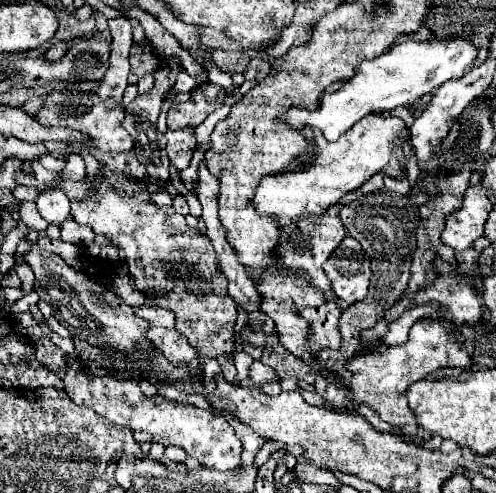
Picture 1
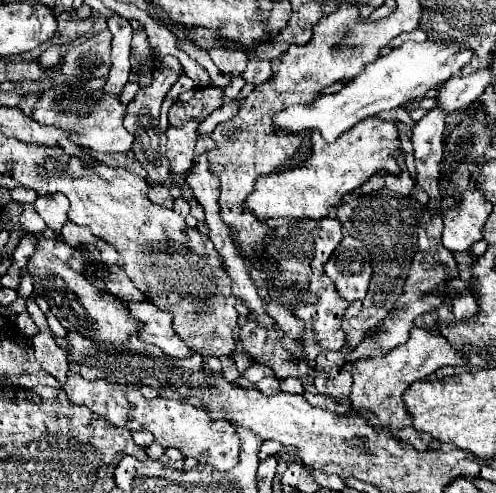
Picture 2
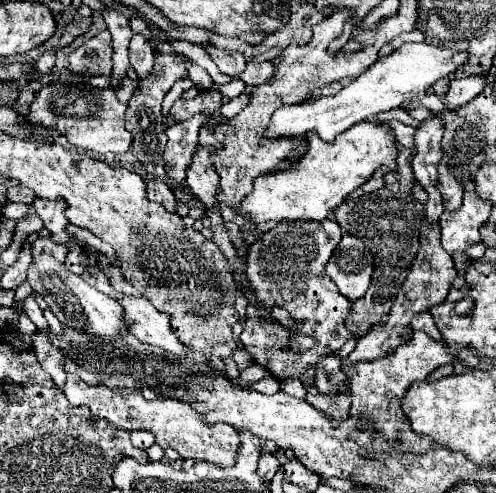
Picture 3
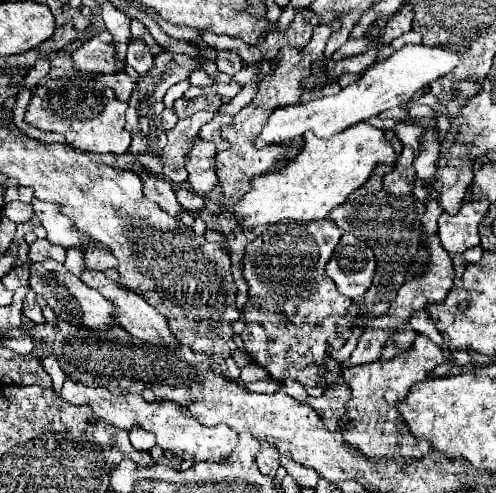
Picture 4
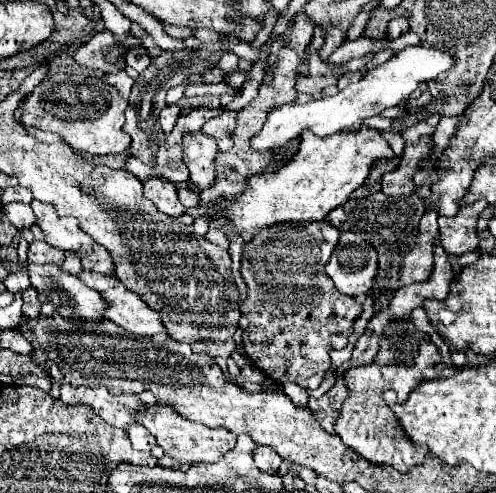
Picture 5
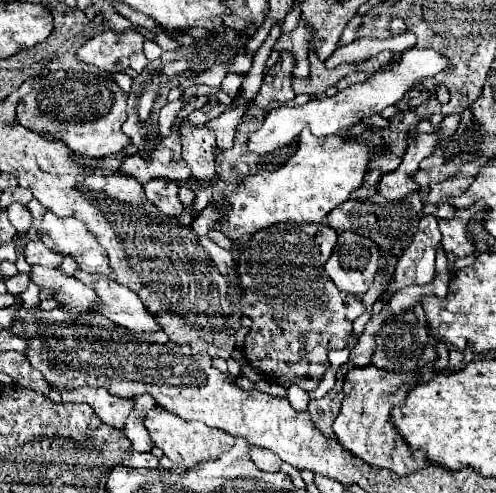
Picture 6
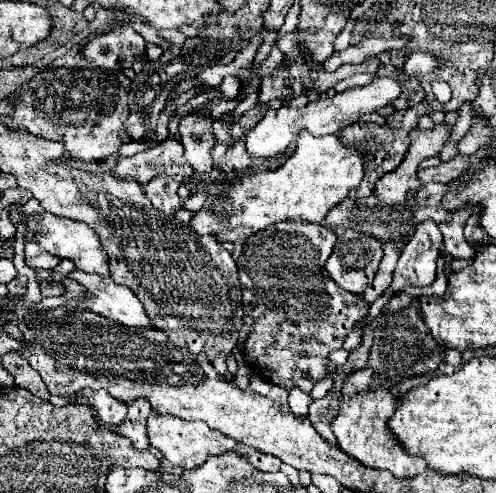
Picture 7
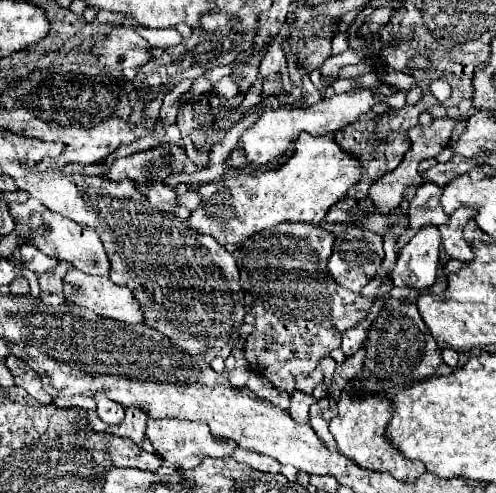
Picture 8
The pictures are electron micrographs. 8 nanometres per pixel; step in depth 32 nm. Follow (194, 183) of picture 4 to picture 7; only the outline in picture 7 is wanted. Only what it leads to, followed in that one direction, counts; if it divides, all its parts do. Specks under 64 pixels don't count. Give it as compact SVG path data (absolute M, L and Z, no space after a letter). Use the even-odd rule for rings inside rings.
M188 114L180 122L180 136L184 146L184 158L190 162L194 174L210 174L212 148L216 144L210 122L196 120L194 114Z

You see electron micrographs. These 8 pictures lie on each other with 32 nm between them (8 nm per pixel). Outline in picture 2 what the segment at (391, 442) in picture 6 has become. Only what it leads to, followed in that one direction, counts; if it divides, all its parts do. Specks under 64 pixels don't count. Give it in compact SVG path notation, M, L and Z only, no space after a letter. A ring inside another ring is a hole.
M414 326L404 346L396 346L380 358L360 358L344 366L344 370L352 374L352 394L350 394L352 410L368 408L372 414L380 418L380 422L388 426L388 432L392 436L400 438L406 444L412 444L416 450L426 450L432 436L428 436L426 432L416 432L416 428L412 428L412 416L408 416L408 408L404 408L404 392L412 382L424 380L428 374L436 372L442 366L466 366L466 364L468 364L466 354L462 350L456 350L444 338L438 326L434 326L434 330Z

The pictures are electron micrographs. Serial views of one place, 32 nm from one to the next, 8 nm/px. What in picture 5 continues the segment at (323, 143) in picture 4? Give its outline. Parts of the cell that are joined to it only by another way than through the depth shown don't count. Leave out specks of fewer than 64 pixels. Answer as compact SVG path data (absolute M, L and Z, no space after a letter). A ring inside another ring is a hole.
M370 126L352 128L328 138L318 138L312 132L302 132L298 154L276 172L262 172L248 180L248 190L236 200L218 198L218 214L232 220L234 228L242 234L254 234L262 226L278 222L314 222L324 220L330 210L344 204L348 196L364 184L374 162L392 160L394 152L384 142L382 134Z

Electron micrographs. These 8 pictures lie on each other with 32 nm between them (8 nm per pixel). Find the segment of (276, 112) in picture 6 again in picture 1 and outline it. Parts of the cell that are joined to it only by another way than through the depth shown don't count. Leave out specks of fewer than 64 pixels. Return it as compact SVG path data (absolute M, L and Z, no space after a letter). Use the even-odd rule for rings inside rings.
M462 36L430 38L424 42L406 40L390 48L386 54L380 54L372 60L362 60L356 74L350 80L344 80L340 90L324 94L320 98L318 110L308 112L300 108L290 108L284 116L280 116L280 120L292 124L294 128L318 128L326 140L334 142L370 112L384 112L394 110L396 106L416 104L424 94L430 94L440 84L448 80L458 80L476 62L476 58L476 46L472 44L472 40Z

